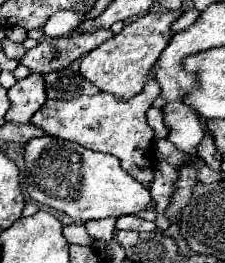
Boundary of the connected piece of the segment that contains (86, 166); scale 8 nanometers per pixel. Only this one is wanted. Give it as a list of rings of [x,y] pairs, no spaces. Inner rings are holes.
[[[50,135],[28,141],[24,153],[24,185],[30,197],[38,203],[50,205],[52,209],[64,211],[76,223],[132,215],[144,211],[152,203],[148,187],[128,175],[122,169],[120,159],[112,155],[96,153],[92,149],[80,147],[78,143],[62,141]]]

